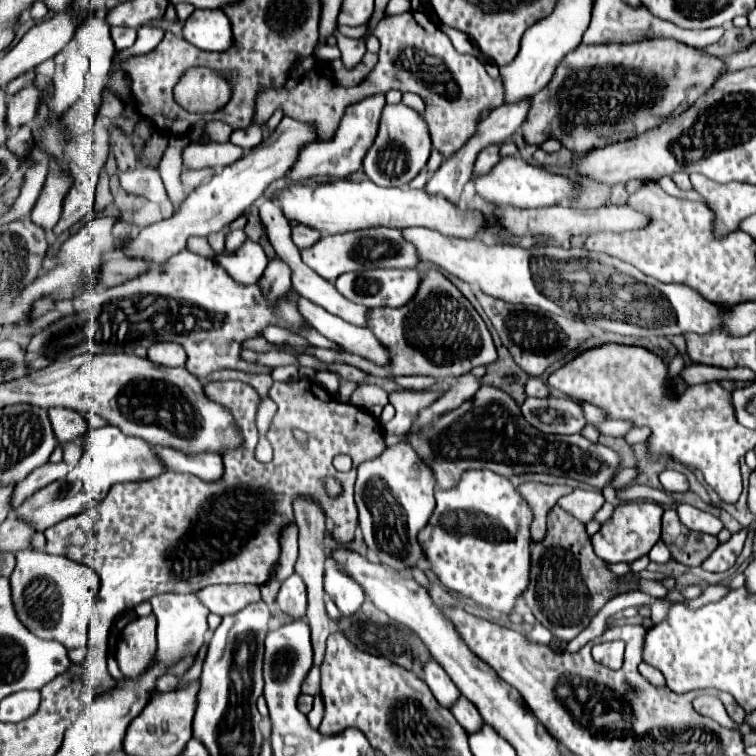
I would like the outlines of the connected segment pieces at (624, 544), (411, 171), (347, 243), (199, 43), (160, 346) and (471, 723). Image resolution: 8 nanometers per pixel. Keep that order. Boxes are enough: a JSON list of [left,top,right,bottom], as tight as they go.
[[592,502,664,564],[362,102,432,188],[302,228,420,282],[184,10,232,52],[148,342,186,366],[452,696,484,734]]

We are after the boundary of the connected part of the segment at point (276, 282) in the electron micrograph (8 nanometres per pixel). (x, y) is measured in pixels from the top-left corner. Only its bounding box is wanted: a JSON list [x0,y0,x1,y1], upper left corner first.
[260,260,290,304]

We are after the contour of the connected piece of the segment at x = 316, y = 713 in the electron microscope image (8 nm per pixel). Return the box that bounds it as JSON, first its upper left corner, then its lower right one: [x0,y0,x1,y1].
[308,696,322,728]

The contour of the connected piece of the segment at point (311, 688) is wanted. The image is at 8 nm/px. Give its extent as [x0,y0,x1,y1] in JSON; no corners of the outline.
[301,666,320,696]

